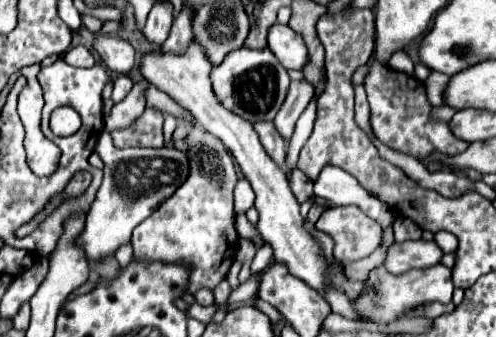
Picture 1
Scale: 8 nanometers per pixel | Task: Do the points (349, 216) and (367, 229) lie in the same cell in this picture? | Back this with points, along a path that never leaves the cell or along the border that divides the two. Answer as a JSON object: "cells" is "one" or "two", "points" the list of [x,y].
{"cells":"one","points":[[355,229]]}

